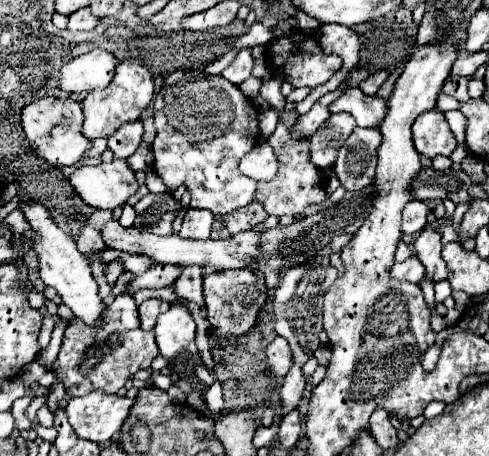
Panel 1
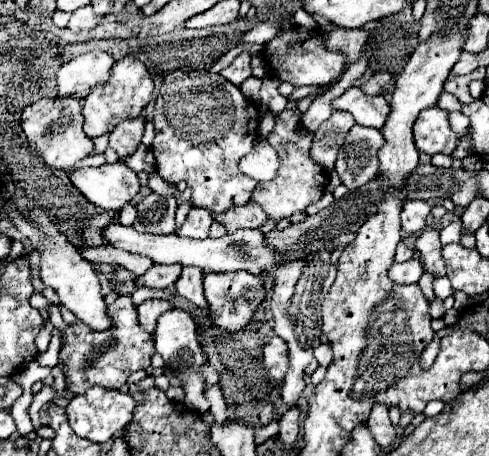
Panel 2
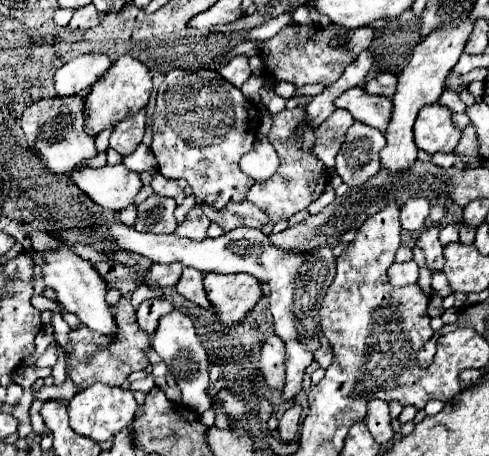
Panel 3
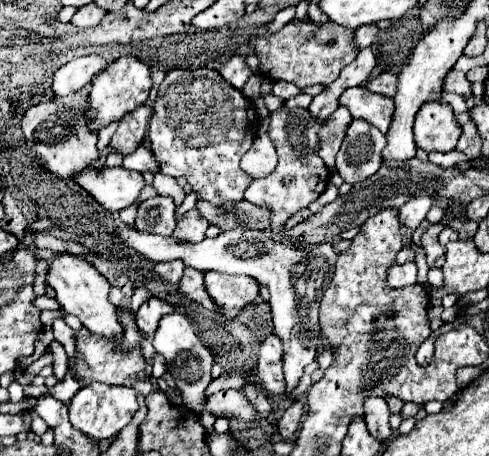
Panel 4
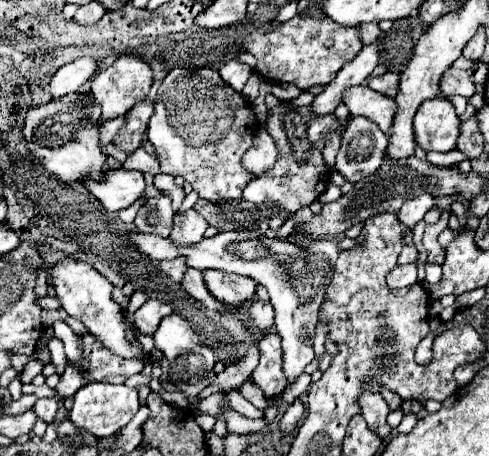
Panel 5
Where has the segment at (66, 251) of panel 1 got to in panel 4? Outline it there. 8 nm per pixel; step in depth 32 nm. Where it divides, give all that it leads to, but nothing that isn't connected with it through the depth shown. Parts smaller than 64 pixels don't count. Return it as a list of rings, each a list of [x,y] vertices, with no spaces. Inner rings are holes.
[[[58,254],[50,266],[48,266],[48,276],[46,276],[46,284],[50,284],[56,290],[56,300],[60,302],[60,306],[66,310],[66,314],[78,316],[80,322],[92,332],[102,336],[104,340],[108,340],[110,344],[114,344],[114,348],[118,348],[120,352],[128,354],[126,348],[122,348],[122,340],[124,340],[124,326],[118,322],[118,306],[114,306],[108,300],[110,294],[110,282],[86,260],[82,260],[80,256],[72,256],[72,254]]]

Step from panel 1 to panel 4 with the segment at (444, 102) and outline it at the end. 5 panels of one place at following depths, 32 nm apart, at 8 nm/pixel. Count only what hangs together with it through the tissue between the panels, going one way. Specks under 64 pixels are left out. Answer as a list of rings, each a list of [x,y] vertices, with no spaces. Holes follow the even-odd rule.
[[[442,94],[442,100],[448,102],[456,114],[462,114],[466,112],[466,100],[462,96],[456,96],[456,94]]]

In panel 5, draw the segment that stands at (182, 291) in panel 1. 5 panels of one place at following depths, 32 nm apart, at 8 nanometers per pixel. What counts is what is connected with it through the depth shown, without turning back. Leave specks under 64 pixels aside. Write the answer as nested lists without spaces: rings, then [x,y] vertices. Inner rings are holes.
[[[188,268],[188,272],[184,274],[184,280],[182,280],[182,288],[184,288],[192,298],[196,298],[198,302],[202,302],[206,308],[212,308],[212,310],[218,310],[218,312],[228,312],[228,306],[222,304],[222,302],[218,302],[218,300],[208,292],[200,270]]]

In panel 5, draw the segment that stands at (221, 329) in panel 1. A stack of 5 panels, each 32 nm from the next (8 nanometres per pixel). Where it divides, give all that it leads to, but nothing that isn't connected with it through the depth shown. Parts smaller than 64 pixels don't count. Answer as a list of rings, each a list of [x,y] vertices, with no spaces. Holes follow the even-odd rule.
[[[204,270],[204,282],[208,290],[224,304],[240,304],[250,300],[256,292],[256,282],[252,278],[222,270]]]

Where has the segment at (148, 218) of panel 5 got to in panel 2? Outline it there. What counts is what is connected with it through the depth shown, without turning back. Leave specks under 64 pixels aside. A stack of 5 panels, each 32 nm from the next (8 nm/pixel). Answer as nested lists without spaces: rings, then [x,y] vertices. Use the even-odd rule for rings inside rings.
[[[150,194],[146,196],[138,206],[138,216],[134,220],[134,228],[138,232],[150,232],[150,234],[172,234],[176,230],[174,224],[174,212],[176,212],[176,200],[170,196]]]

